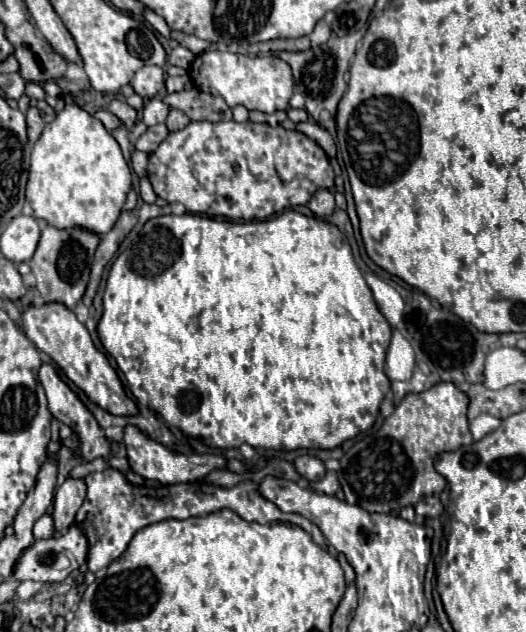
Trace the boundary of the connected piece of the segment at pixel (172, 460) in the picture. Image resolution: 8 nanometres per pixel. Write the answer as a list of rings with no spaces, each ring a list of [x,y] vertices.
[[[125,426],[123,428],[123,444],[127,442],[127,458],[129,458],[129,466],[133,472],[137,472],[143,478],[153,478],[159,480],[161,484],[181,484],[181,482],[199,482],[203,480],[209,472],[223,468],[225,458],[217,456],[217,454],[181,454],[175,452],[167,446],[163,446],[161,442],[149,438],[147,434],[143,434],[137,426]]]

